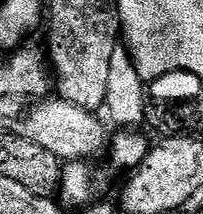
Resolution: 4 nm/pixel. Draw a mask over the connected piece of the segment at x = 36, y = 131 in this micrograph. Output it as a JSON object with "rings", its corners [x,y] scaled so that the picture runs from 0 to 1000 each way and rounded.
{"rings":[[[222,458],[163,481],[158,505],[118,542],[89,593],[89,631],[207,682],[207,701],[246,701],[305,757],[448,752],[493,706],[517,706],[537,668],[537,621],[512,621],[512,579],[468,519],[384,495],[340,467]]]}

